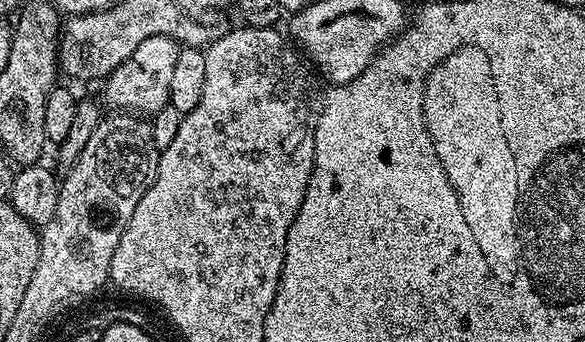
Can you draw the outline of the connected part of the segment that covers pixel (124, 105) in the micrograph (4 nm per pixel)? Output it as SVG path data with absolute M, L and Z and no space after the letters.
M155 35L155 39L143 39L135 51L109 77L104 78L105 101L110 110L120 111L125 115L154 115L169 104L171 95L171 78L175 72L175 61L179 52L176 41L163 35Z

